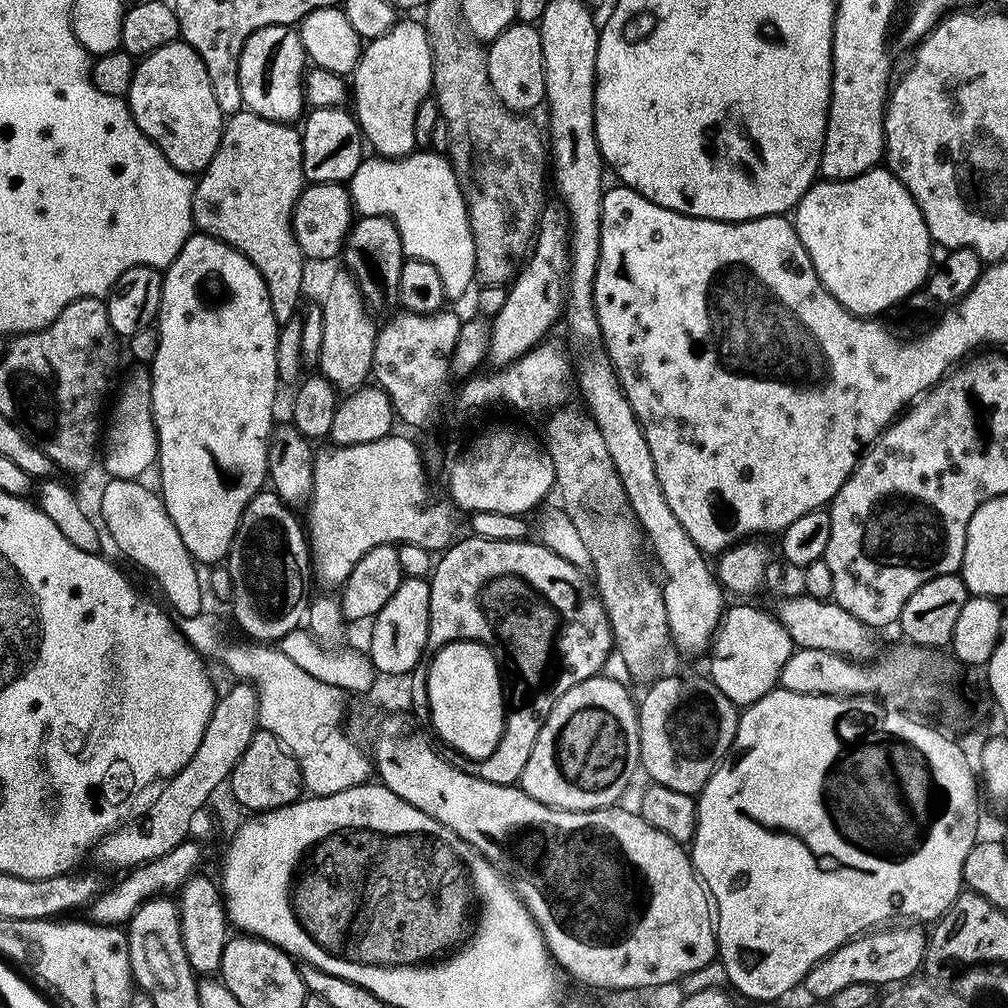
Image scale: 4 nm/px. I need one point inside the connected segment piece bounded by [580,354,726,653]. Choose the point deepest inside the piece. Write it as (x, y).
(694, 600)

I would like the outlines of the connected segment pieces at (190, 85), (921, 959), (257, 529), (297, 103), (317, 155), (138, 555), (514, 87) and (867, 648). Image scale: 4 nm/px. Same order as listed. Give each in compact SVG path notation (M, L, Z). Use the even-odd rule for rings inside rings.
M167 44L137 63L126 103L138 130L162 150L180 172L203 173L210 166L224 133L224 112L218 106L208 68L189 44Z
M892 926L869 930L831 952L826 959L819 960L804 976L803 991L808 991L813 1001L831 1001L835 992L854 982L873 986L881 986L880 984L892 986L915 977L919 973L916 971L919 970L920 963L923 965L926 960L928 950L926 932L923 932L920 929L923 927L920 926L888 927Z
M257 492L242 514L226 557L232 579L231 619L252 642L278 642L301 627L306 616L304 591L308 576L310 580L310 545L301 521L299 524L292 512L295 511L275 492Z
M271 24L254 30L254 34L246 38L240 59L236 62L244 108L267 120L299 121L306 108L304 80L308 63L308 54L295 27Z
M313 107L301 127L302 168L307 183L331 184L351 181L366 154L363 132L355 115L345 107ZM364 148L365 152L364 152Z
M139 479L110 480L102 499L100 520L103 527L106 532L108 527L117 550L126 559L133 560L142 571L149 572L156 579L175 613L198 615L205 606L200 576L196 573L197 561L193 560L190 550L186 550L186 542L182 542L182 534L178 534L178 526L174 526L159 491L152 489L151 492L140 483L144 482Z
M513 22L505 32L487 45L488 77L492 89L500 101L510 110L531 113L545 103L544 98L544 59L542 58L542 38L536 24Z
M807 594L789 596L781 601L778 619L780 625L790 634L796 648L826 650L857 662L866 662L873 657L871 655L876 648L877 633L858 622L854 614L846 614L842 606L832 600L818 600Z

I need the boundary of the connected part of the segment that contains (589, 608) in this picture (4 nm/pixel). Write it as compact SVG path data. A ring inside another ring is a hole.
M471 534L465 536L465 540L457 539L443 549L430 573L430 626L424 656L431 658L440 648L456 640L473 640L491 648L503 674L503 691L510 695L510 707L497 748L488 758L471 761L470 770L486 782L515 785L522 770L526 770L526 762L530 762L530 750L534 750L534 742L538 742L538 734L558 698L578 682L597 675L608 655L613 655L612 628L589 577L549 550L545 543L531 544L528 538L491 540ZM524 660L536 664L532 675L524 668Z

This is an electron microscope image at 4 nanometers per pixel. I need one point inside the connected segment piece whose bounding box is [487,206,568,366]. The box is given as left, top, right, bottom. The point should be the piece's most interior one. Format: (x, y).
(521, 324)

